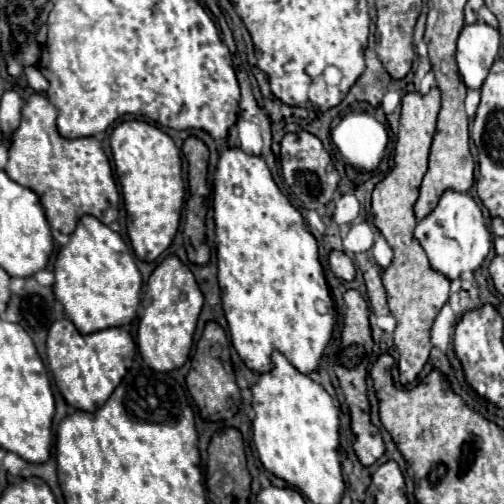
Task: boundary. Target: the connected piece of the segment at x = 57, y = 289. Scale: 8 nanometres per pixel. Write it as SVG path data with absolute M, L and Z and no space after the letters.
M92 216L80 218L70 242L58 252L54 276L54 296L80 334L128 326L136 318L142 288L140 270L136 268L126 242L100 220Z

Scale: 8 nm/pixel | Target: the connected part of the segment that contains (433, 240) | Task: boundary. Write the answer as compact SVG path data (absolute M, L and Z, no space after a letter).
M446 190L440 196L438 206L426 218L418 220L414 236L424 248L432 268L440 270L450 280L460 278L466 270L478 270L492 248L492 234L486 228L486 220L478 202L468 192L456 190Z

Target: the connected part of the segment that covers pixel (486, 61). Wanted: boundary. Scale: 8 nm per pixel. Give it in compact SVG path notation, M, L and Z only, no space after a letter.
M484 22L464 24L458 36L456 60L462 80L468 88L478 90L482 86L492 62L498 58L498 48L500 34L496 28Z

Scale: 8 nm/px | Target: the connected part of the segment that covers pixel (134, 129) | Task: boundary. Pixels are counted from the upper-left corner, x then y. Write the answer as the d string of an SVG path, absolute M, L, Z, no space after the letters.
M144 120L120 122L110 134L110 148L116 174L122 186L124 208L128 212L128 236L136 256L154 262L172 242L184 204L184 180L180 150L158 126Z

